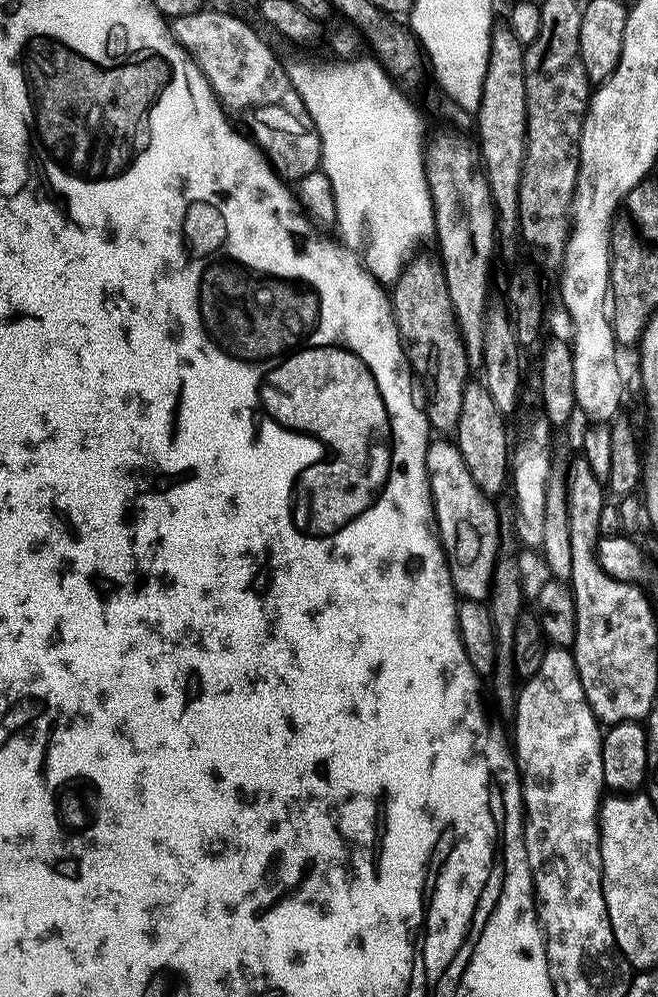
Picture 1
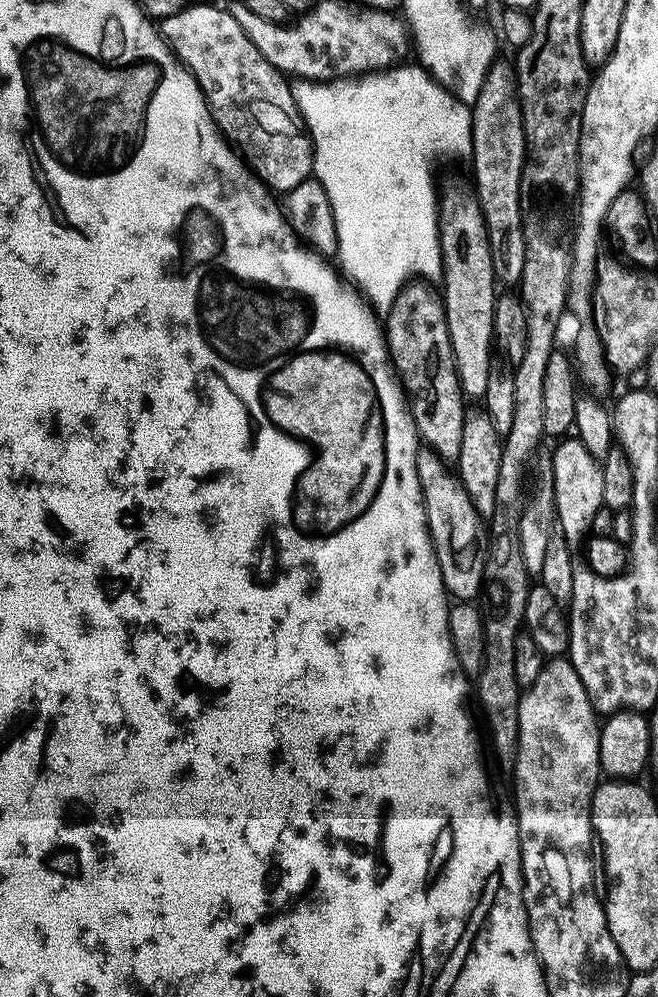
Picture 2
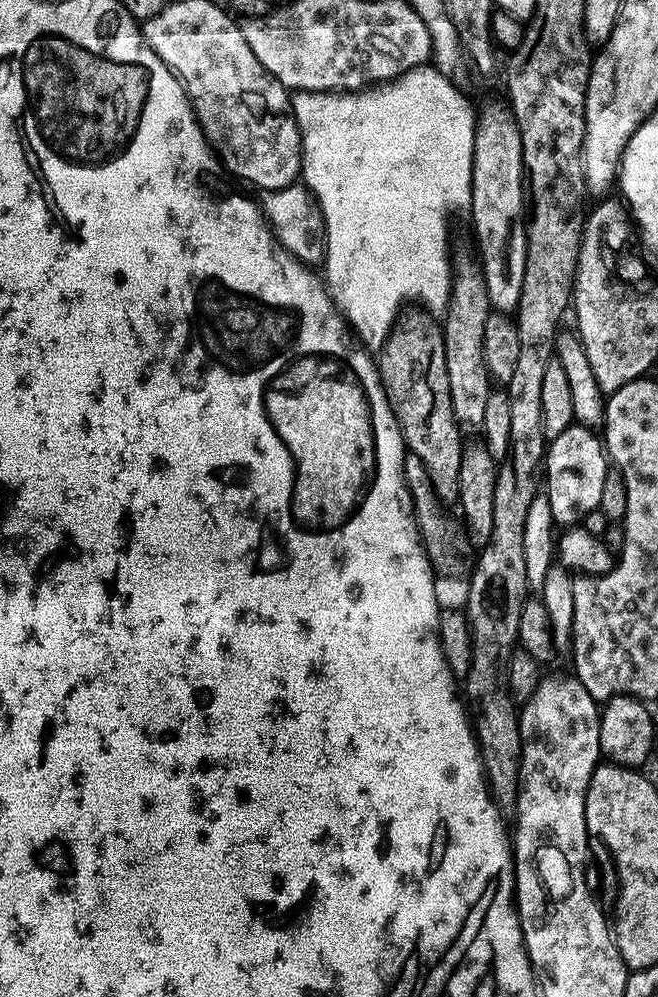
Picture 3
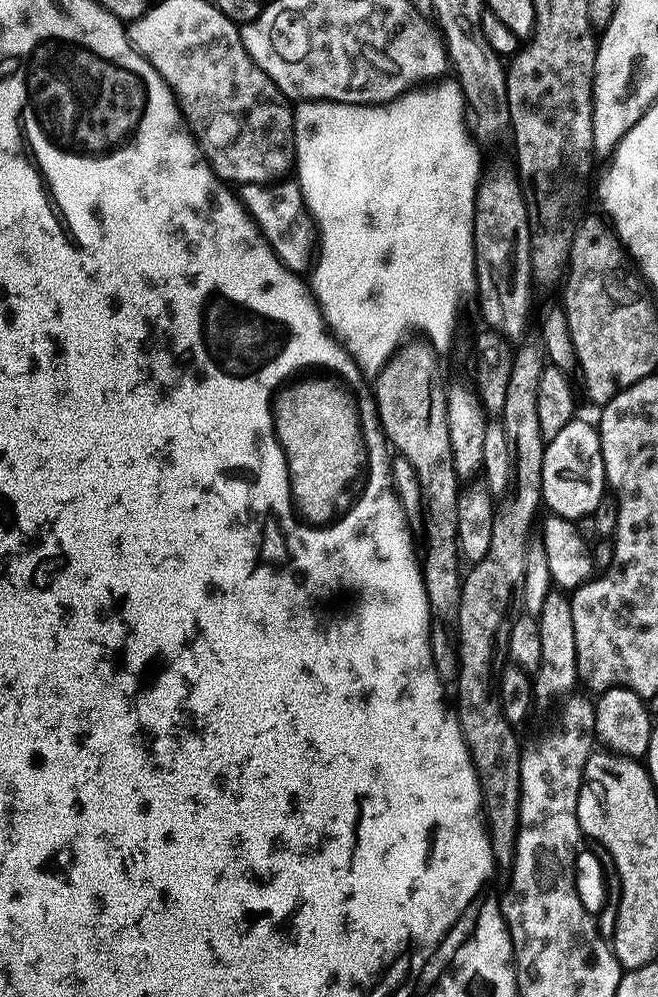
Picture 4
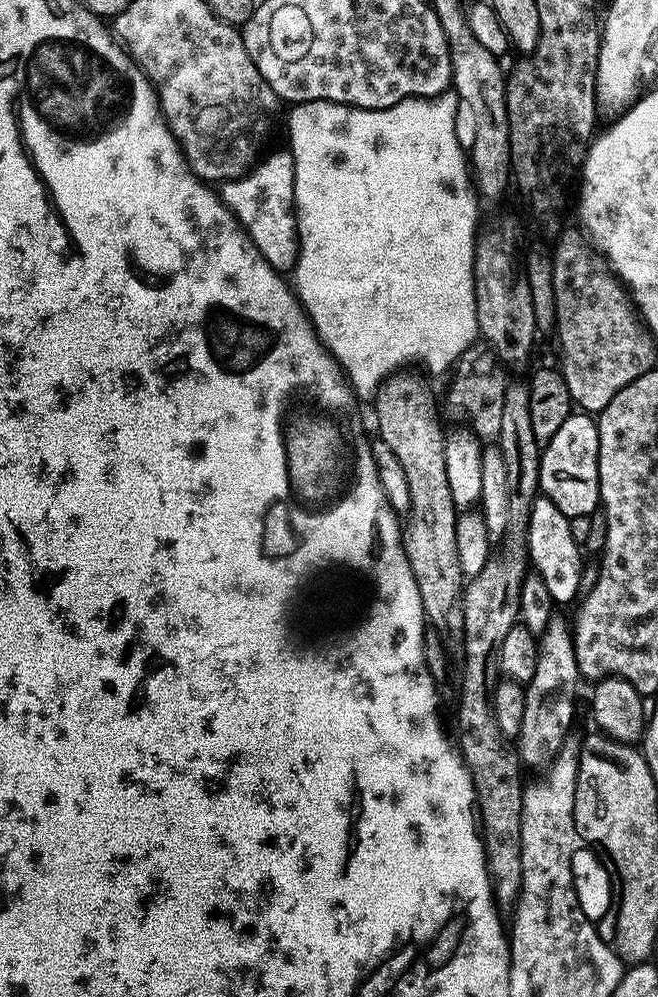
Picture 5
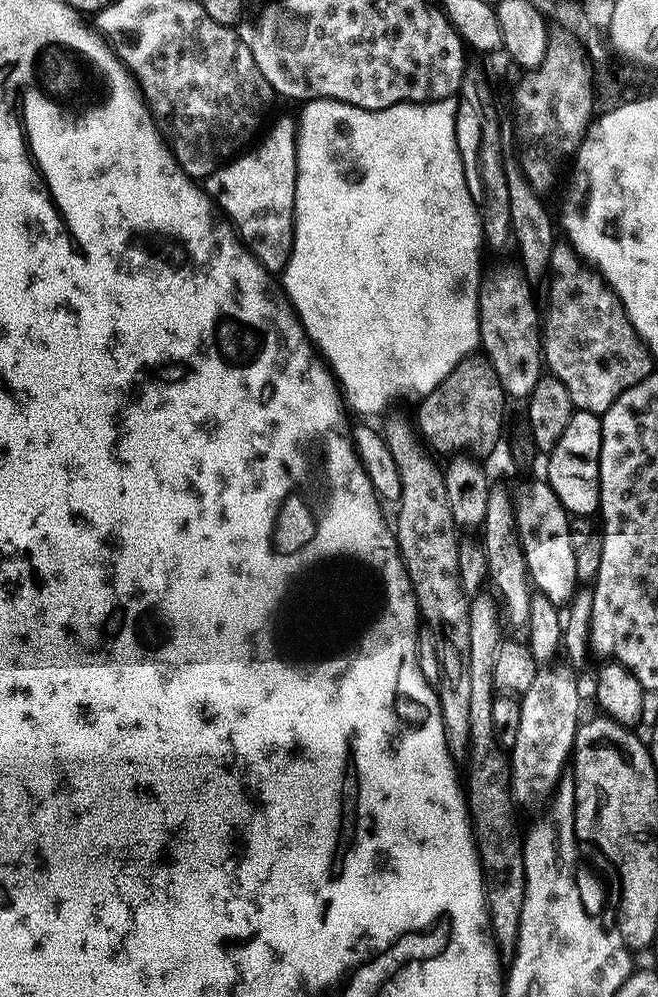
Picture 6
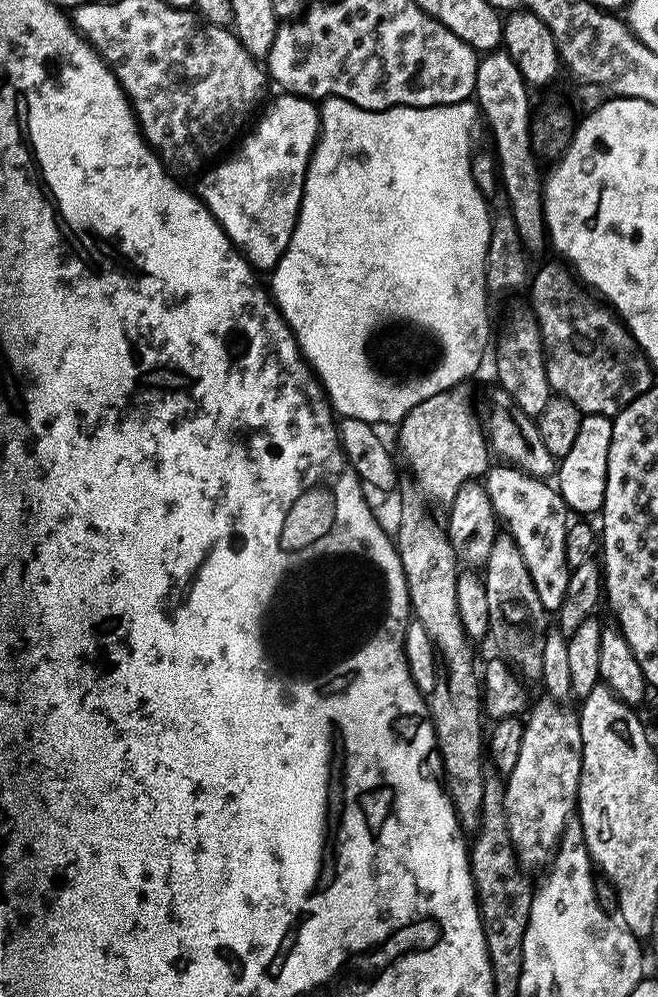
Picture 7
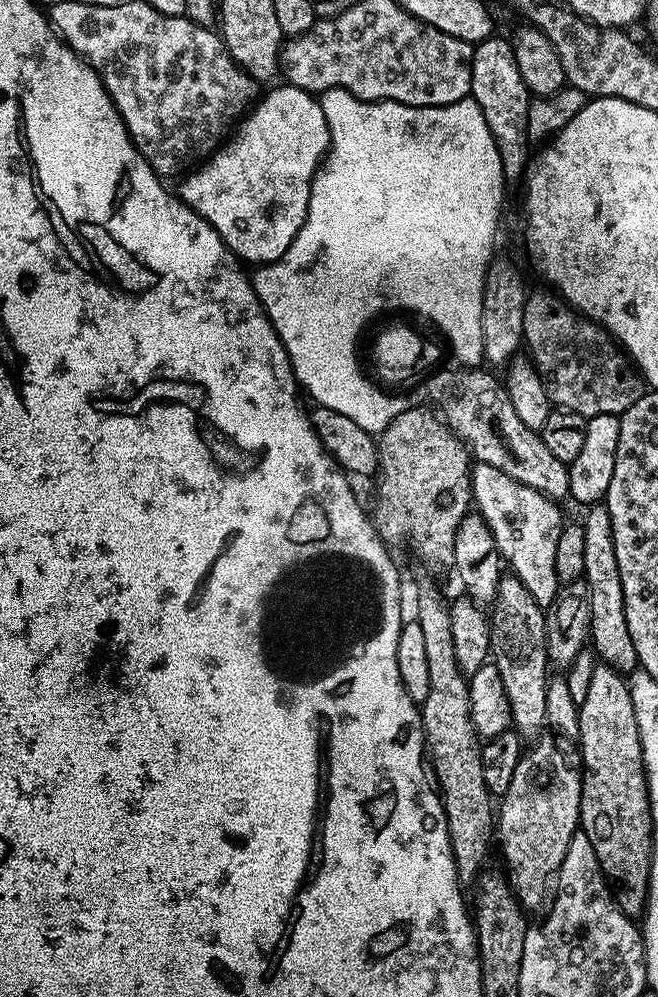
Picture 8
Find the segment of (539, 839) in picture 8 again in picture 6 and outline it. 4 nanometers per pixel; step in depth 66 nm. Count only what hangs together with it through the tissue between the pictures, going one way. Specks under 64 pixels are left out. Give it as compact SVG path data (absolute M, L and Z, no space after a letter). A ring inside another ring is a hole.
M563 667L537 671L530 690L519 697L522 719L518 725L518 739L510 749L510 763L512 798L520 806L536 804L544 799L547 801L557 791L562 780L560 775L563 772L565 775L572 750L576 747L576 730L582 723L580 688L572 677L573 669ZM552 670L553 672L548 672Z

